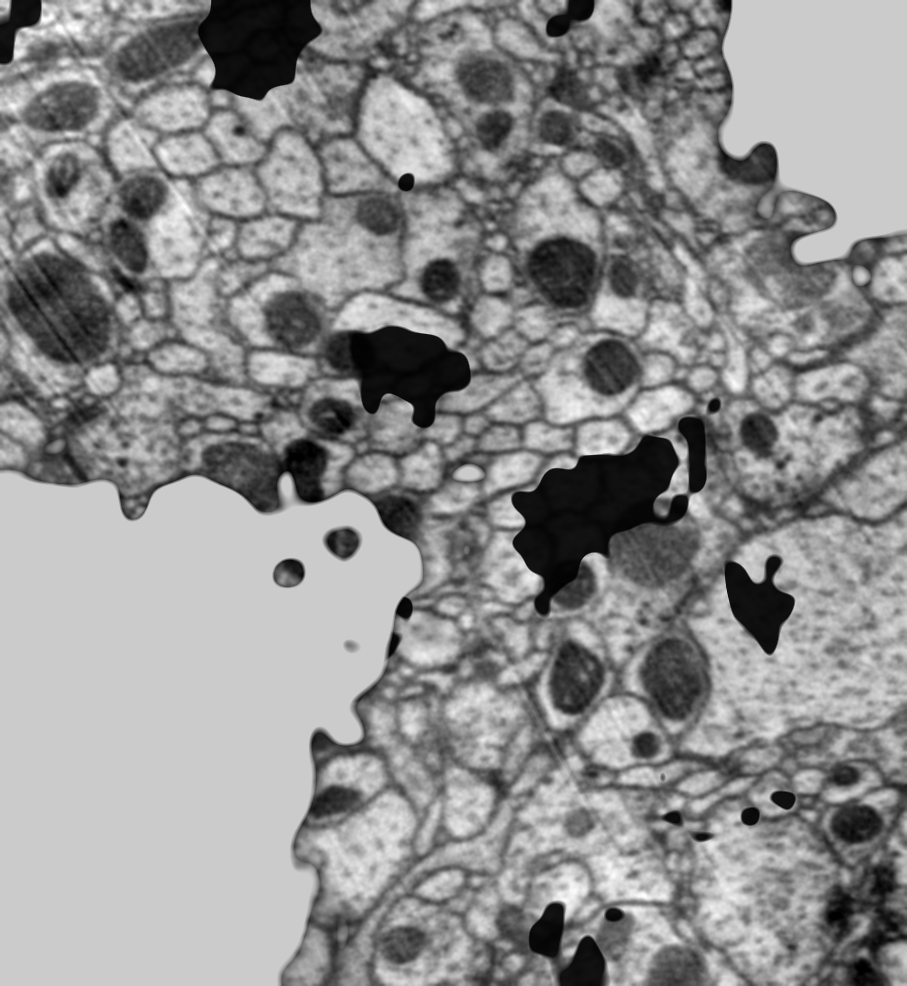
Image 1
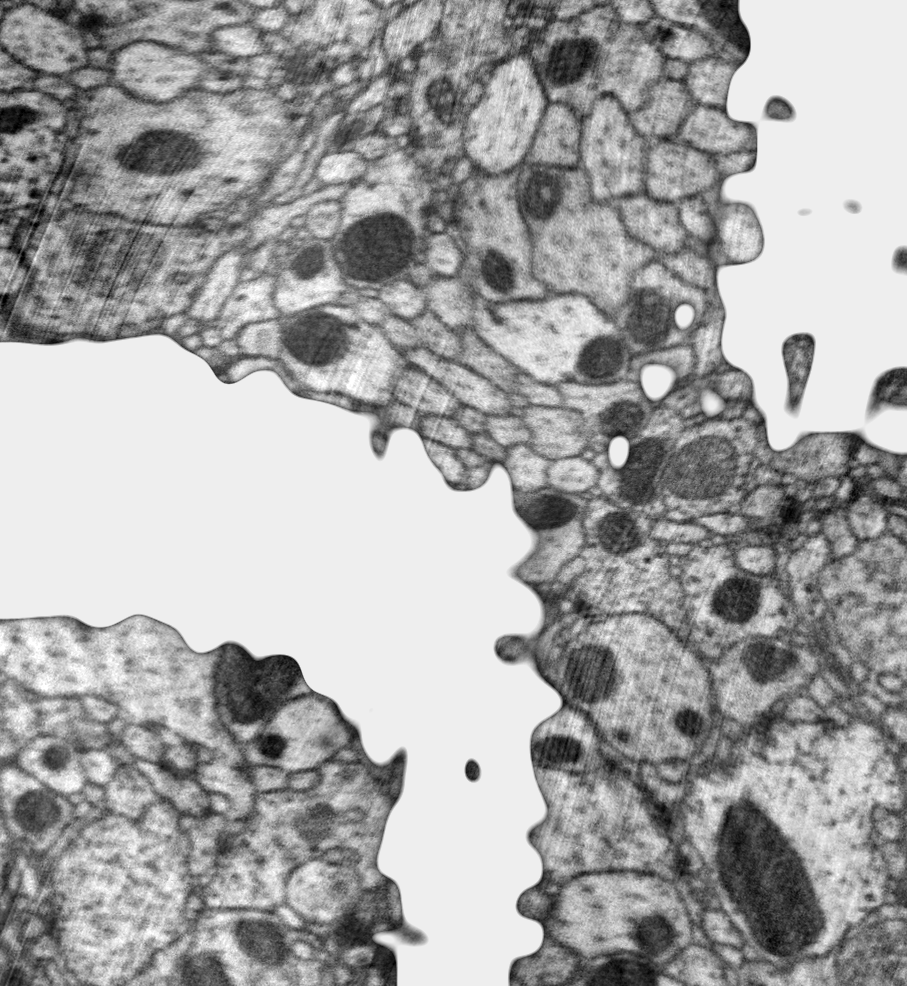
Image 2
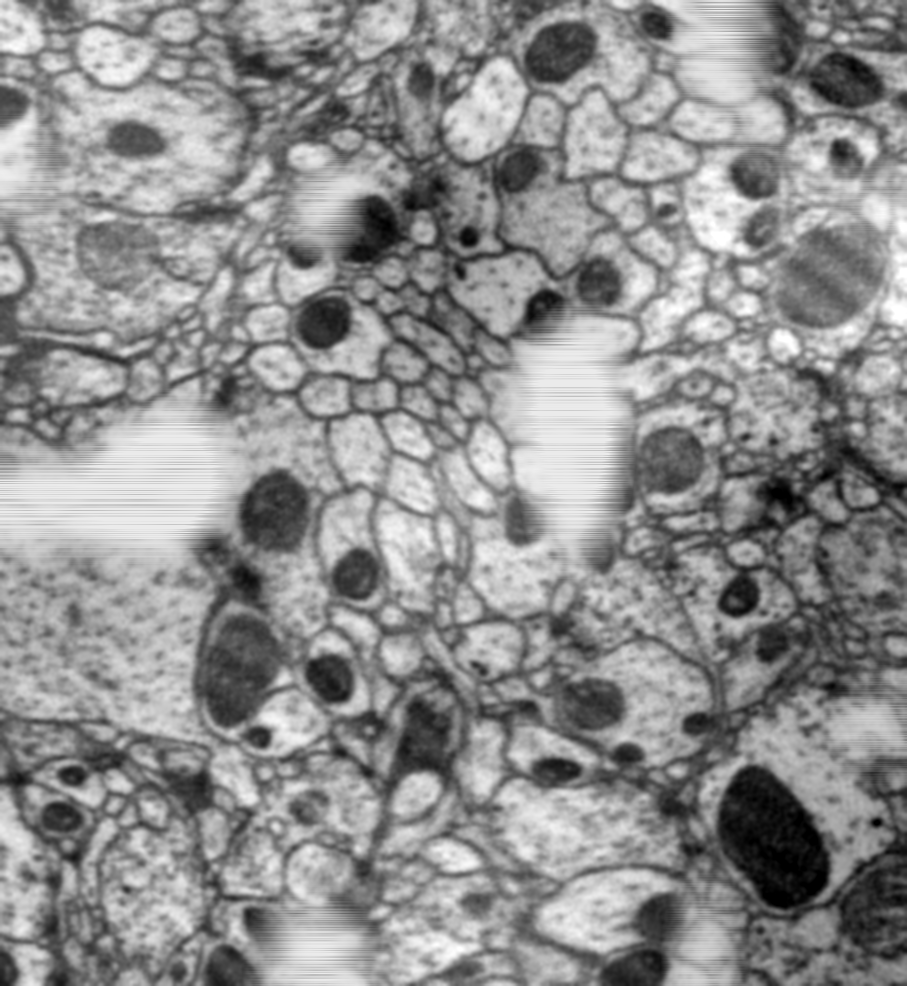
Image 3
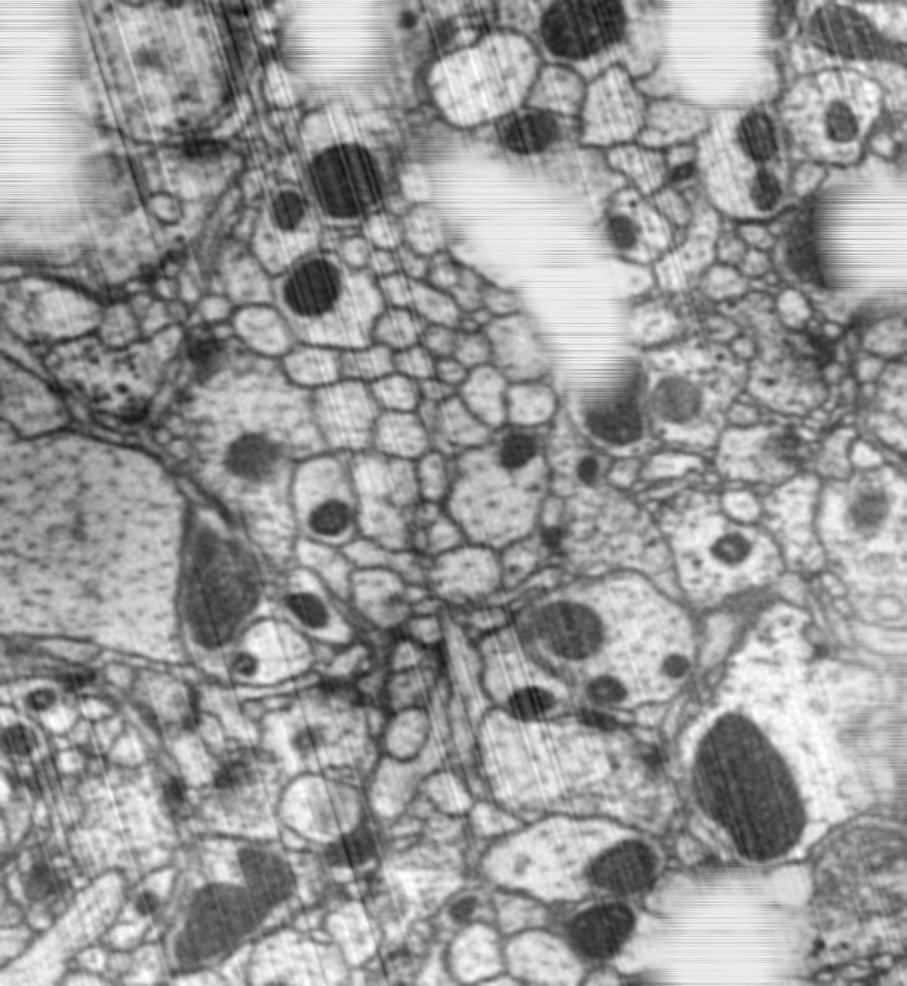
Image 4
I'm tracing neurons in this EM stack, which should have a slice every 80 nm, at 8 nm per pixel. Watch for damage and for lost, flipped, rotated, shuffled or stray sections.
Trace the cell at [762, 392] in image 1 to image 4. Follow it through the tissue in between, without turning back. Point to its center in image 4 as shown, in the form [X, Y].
[122, 329]

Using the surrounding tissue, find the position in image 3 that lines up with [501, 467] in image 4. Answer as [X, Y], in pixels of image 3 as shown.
[512, 542]

